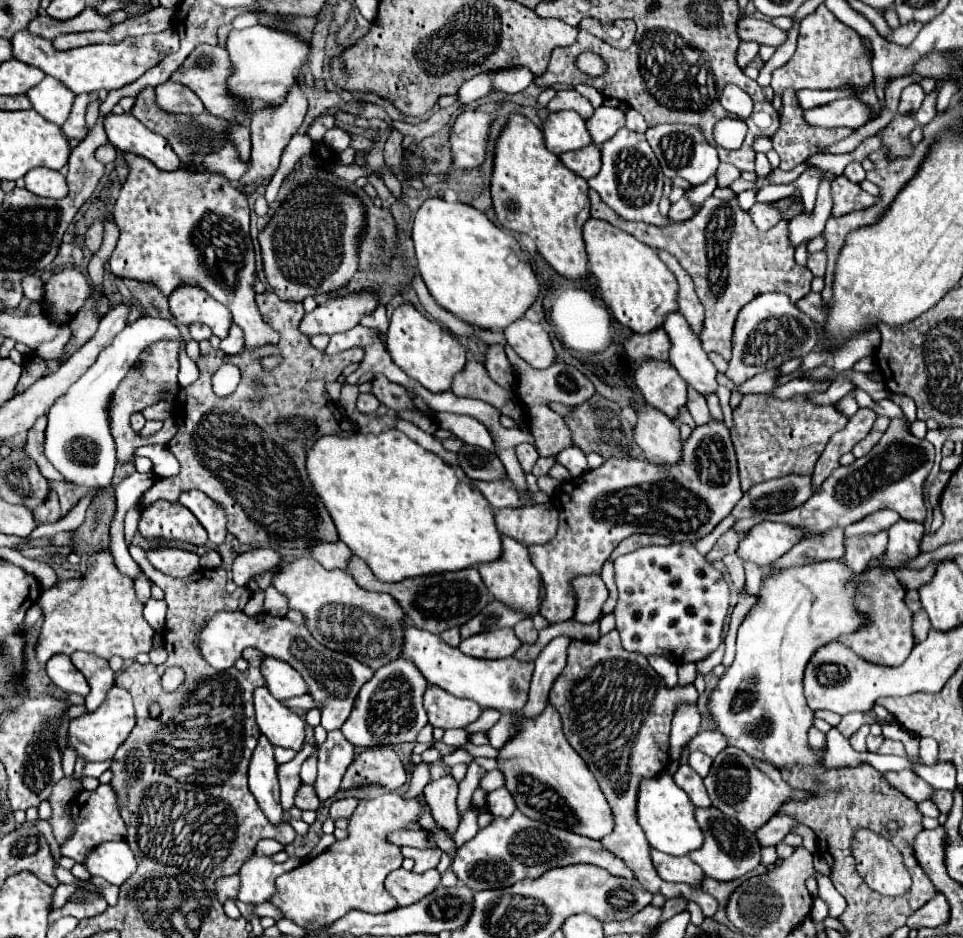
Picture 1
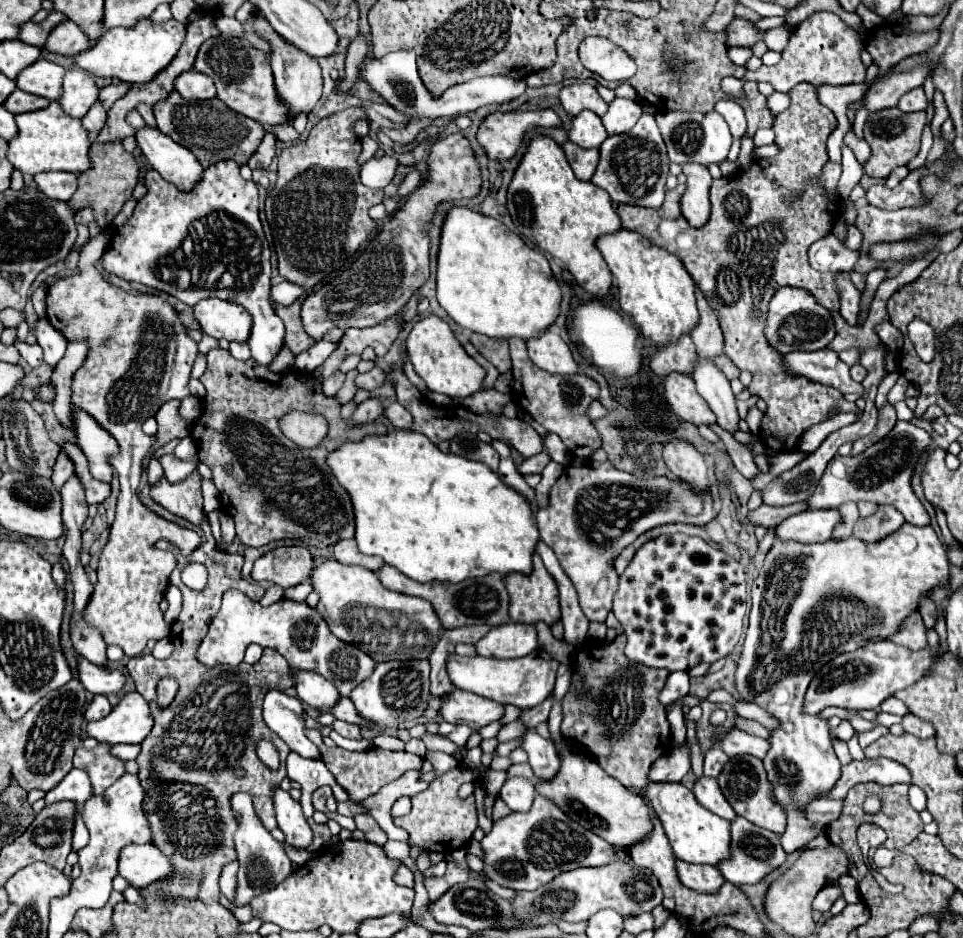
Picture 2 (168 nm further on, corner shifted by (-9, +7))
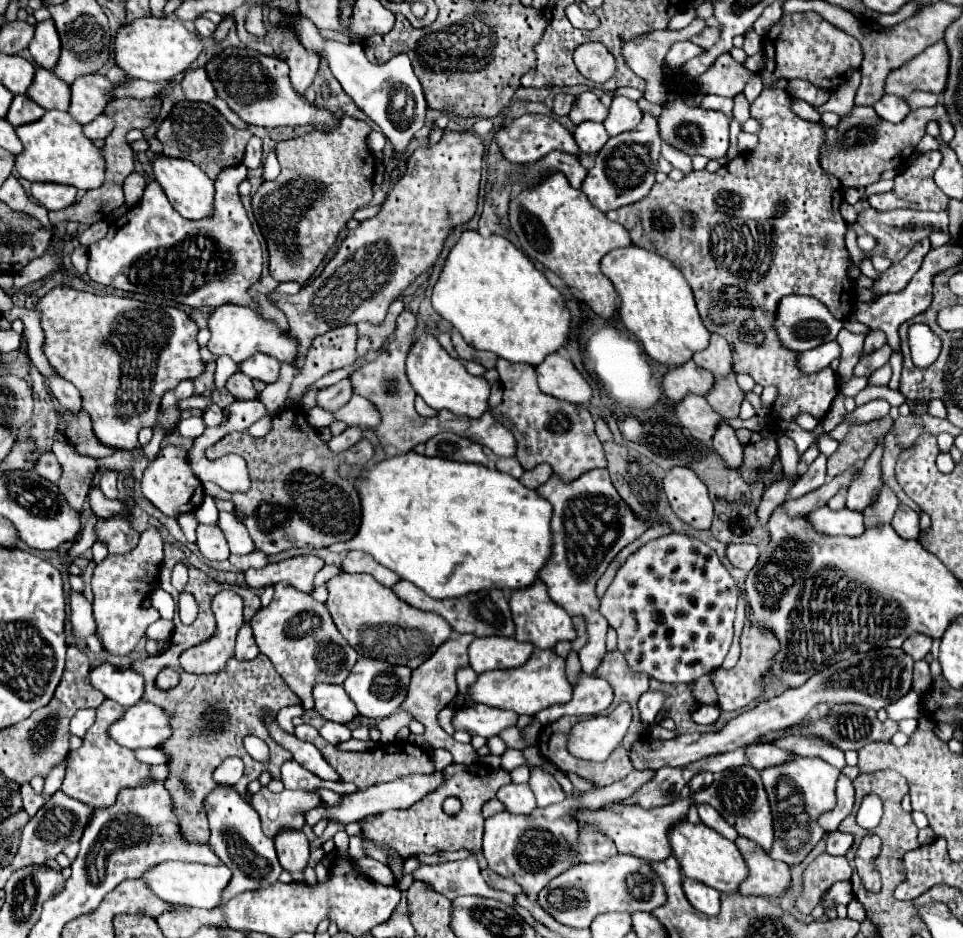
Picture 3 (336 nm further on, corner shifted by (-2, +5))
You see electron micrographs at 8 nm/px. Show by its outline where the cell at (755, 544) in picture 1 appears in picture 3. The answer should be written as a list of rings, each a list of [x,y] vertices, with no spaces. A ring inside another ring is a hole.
[[[828,506],[818,508],[810,514],[804,516],[808,524],[812,524],[812,528],[818,534],[846,534],[846,536],[860,536],[864,532],[862,526],[862,514],[854,512],[854,510],[830,510]]]

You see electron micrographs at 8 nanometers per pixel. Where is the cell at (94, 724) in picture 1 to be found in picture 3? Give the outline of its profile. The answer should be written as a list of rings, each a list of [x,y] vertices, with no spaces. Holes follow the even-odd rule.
[[[140,700],[108,728],[108,734],[120,746],[126,746],[130,750],[154,748],[164,742],[164,738],[168,738],[170,722],[164,710]]]

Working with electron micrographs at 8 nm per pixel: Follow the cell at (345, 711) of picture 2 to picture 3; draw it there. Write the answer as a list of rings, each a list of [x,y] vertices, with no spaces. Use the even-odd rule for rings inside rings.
[[[444,708],[444,710],[440,710],[440,714],[438,714],[438,724],[440,724],[448,734],[454,734],[454,726],[452,726],[452,722],[450,722],[452,714],[454,714],[452,708]]]

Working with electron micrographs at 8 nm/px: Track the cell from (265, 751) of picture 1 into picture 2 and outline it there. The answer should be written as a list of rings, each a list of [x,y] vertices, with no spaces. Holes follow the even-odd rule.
[[[281,788],[275,790],[273,800],[275,800],[275,812],[277,812],[279,828],[285,834],[285,844],[289,844],[297,850],[305,850],[313,842],[313,832],[311,832],[311,828],[303,816],[301,804],[297,800],[293,800]]]

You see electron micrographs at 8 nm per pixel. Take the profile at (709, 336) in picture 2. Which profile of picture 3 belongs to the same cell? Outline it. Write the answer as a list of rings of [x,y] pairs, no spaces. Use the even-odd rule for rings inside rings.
[[[712,334],[708,348],[698,352],[696,356],[692,356],[692,360],[698,366],[710,370],[714,376],[732,372],[732,350],[730,350],[728,342],[718,334]]]

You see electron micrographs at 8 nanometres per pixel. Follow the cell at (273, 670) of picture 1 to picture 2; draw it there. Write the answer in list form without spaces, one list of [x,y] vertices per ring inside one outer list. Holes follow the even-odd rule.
[[[295,672],[295,678],[299,700],[317,710],[329,710],[341,700],[339,690],[329,680],[323,680],[323,676],[315,672]]]

